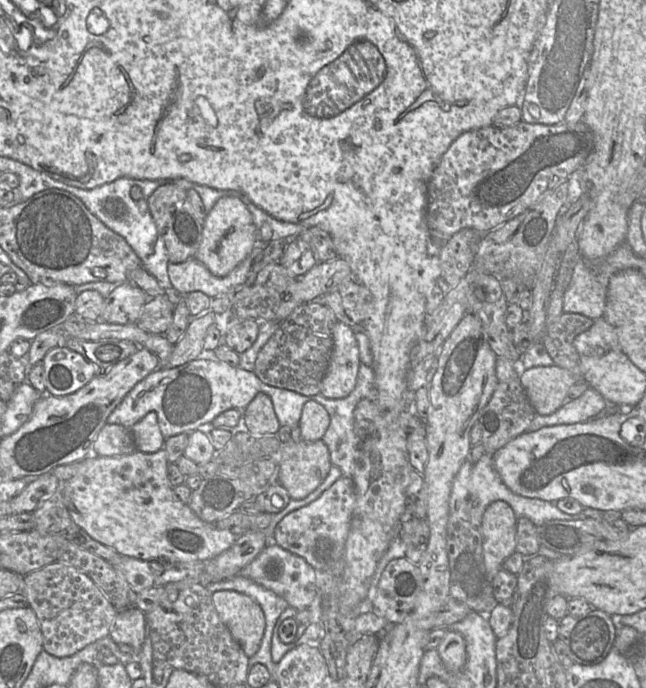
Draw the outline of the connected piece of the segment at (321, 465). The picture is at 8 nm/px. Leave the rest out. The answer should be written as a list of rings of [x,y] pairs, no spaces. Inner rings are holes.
[[[322,440],[282,443],[278,456],[278,483],[283,486],[291,500],[301,500],[318,488],[332,466],[328,447]]]

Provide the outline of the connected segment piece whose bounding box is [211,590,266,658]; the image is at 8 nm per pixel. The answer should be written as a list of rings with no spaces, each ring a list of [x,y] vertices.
[[[221,590],[211,594],[221,622],[248,658],[258,651],[266,622],[261,607],[249,596]]]

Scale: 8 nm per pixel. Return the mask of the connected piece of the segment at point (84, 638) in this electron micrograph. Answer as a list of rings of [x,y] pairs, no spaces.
[[[53,562],[25,575],[24,580],[23,594],[37,616],[43,636],[43,650],[47,653],[58,658],[68,657],[87,645],[109,636],[118,611],[87,575],[72,566]]]

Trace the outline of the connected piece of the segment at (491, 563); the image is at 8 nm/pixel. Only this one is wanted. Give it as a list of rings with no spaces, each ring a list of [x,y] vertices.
[[[504,501],[490,504],[482,519],[483,557],[487,577],[491,583],[495,575],[503,568],[504,561],[516,551],[516,533],[518,517],[511,506]]]

